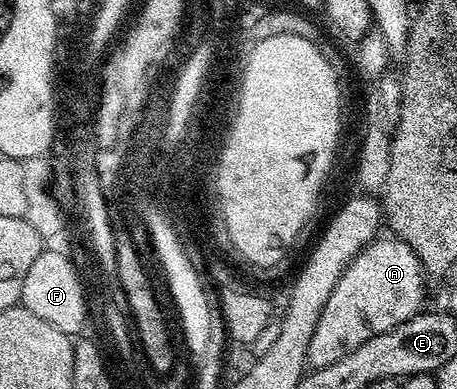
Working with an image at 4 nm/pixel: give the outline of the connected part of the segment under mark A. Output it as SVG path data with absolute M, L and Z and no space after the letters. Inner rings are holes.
M392 236L378 237L376 240L369 243L364 250L360 250L351 260L351 264L345 267L343 276L339 276L339 284L335 284L335 288L331 292L331 296L327 296L327 304L323 304L321 315L319 316L319 324L315 324L315 332L309 341L309 356L307 359L308 365L313 368L320 368L323 366L330 366L335 364L343 356L347 356L355 348L359 348L361 344L367 340L371 340L375 336L379 336L383 332L387 332L391 328L395 328L399 324L403 324L407 320L411 320L416 314L422 313L425 302L425 282L427 283L427 275L424 268L421 266L421 261L415 256L415 252L411 252L411 248L406 242L401 242L398 238Z

